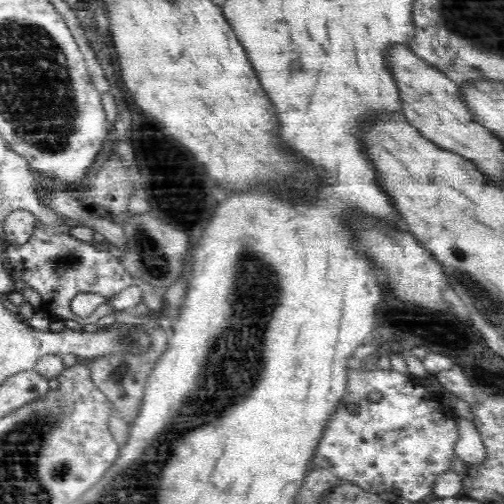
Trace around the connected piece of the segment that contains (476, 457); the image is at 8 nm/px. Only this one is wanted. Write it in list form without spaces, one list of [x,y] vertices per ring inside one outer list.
[[[454,415],[459,440],[453,445],[453,453],[464,463],[480,464],[486,457],[477,427],[465,417]]]

